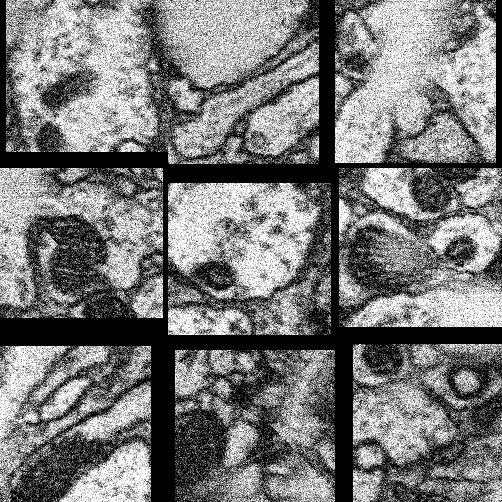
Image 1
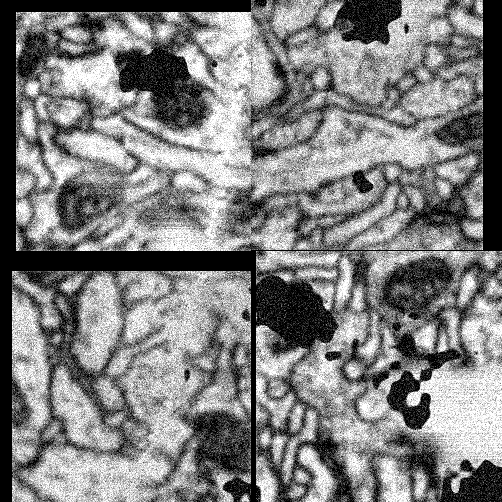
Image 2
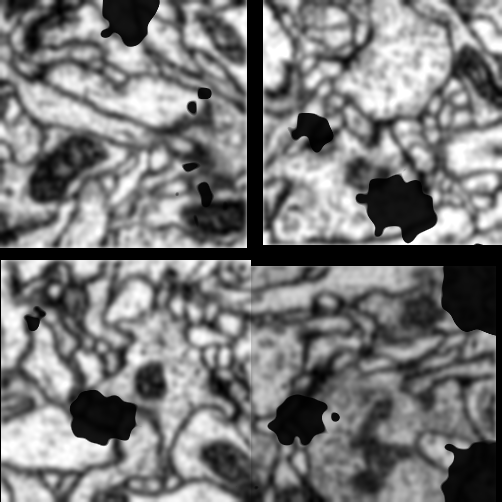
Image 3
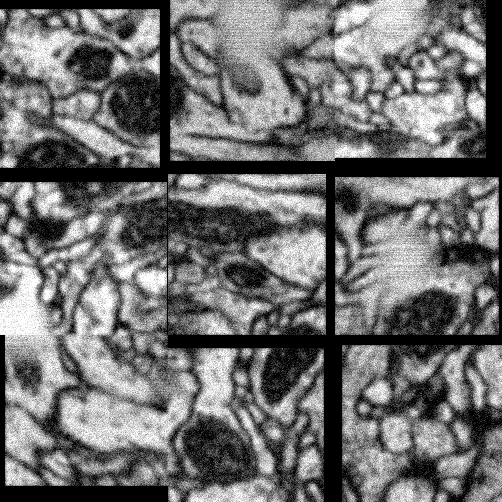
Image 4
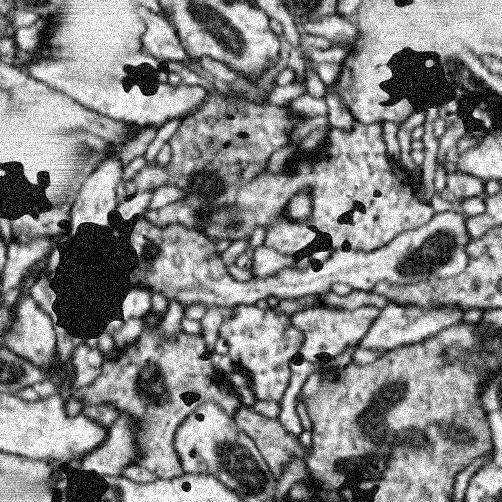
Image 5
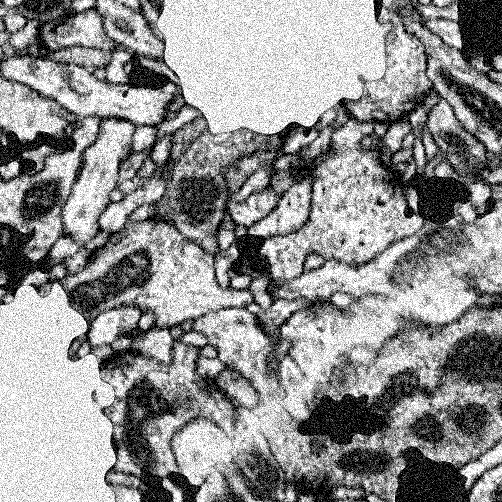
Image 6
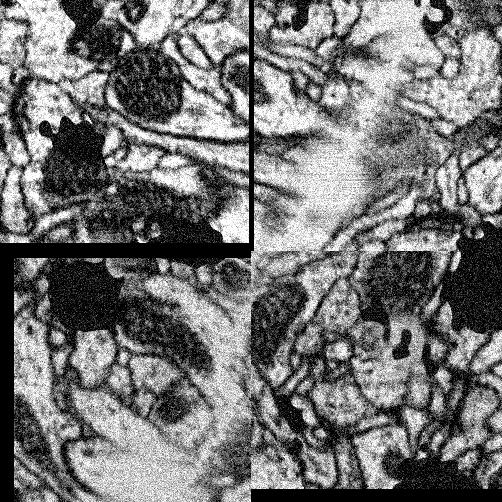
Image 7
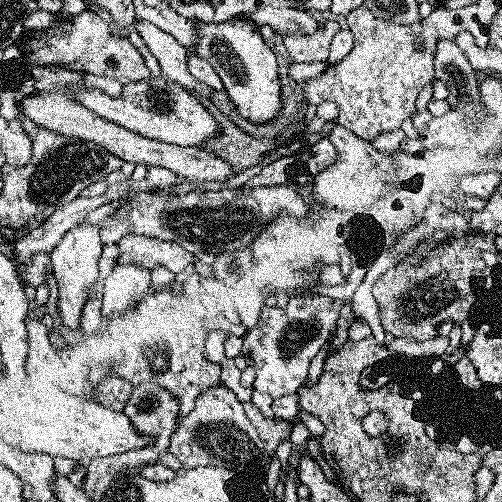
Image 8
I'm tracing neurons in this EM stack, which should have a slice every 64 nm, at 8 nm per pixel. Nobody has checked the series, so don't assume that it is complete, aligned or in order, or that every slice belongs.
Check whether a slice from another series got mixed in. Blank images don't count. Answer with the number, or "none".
1

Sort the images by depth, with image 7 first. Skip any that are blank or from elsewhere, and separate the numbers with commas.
7, 4, 2, 8, 3, 5, 6

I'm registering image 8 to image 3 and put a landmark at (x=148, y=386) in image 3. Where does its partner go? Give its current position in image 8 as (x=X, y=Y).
(x=155, y=371)

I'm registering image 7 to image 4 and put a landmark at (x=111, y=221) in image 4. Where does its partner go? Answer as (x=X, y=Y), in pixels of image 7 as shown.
(x=96, y=222)

